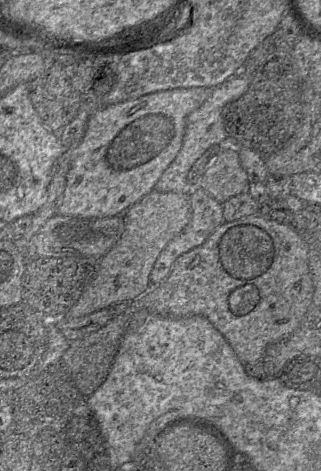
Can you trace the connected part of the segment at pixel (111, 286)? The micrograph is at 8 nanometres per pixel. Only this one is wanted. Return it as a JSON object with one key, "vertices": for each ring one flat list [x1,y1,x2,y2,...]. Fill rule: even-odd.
{"vertices":[[153,190,149,194,147,194,145,197,143,197,140,201,132,205,127,211,123,213,123,215,118,215,118,216,123,216,123,221,124,221,124,230,120,239,114,245,114,247,105,256,103,256,100,259,98,275,88,285,88,287,82,293,82,295,80,296,78,301,75,303,75,305,63,317,75,319,75,318,84,317,99,311,108,311,108,309,114,305,117,305,119,303,130,303,136,300,137,298,141,297,143,294,145,294,150,289,150,274,159,254,172,239,174,239,178,234,180,234,185,229,185,227,187,226,189,222,190,216,191,216,190,192,175,193,175,192,158,192,156,190]]}

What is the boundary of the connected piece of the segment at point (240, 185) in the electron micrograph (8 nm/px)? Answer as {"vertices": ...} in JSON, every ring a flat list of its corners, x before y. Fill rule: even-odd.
{"vertices":[[229,148,224,149,206,170,198,187,207,191,218,202,225,203,230,198,247,192,249,184,250,180,241,165,238,149]]}

